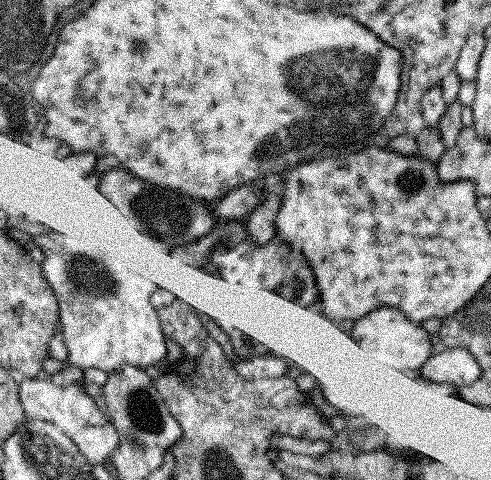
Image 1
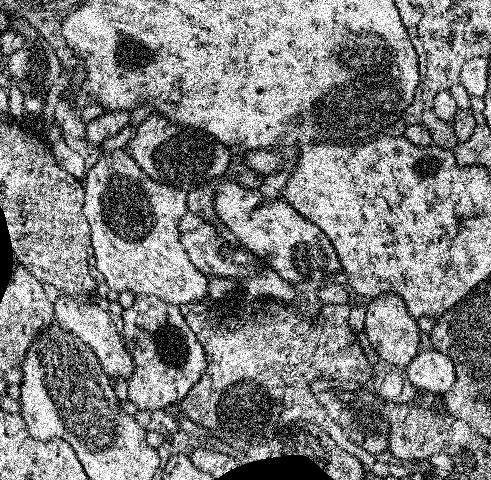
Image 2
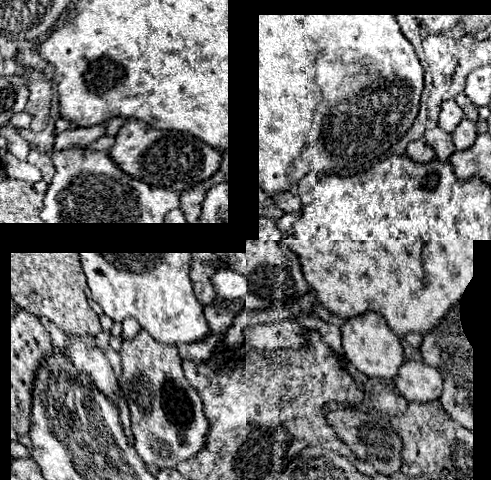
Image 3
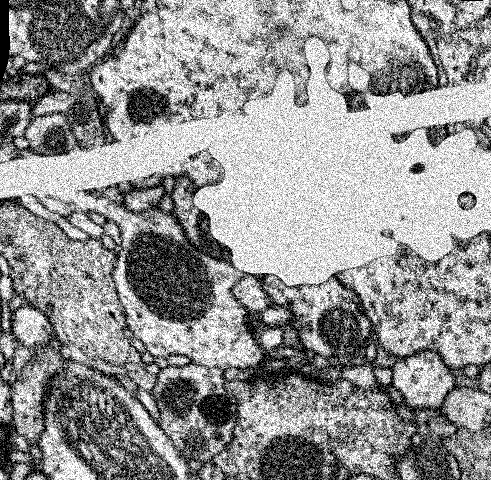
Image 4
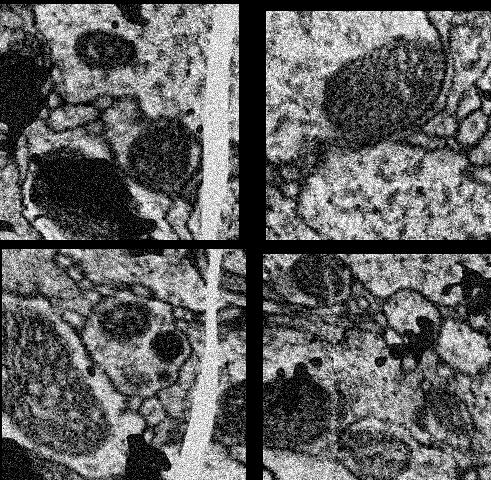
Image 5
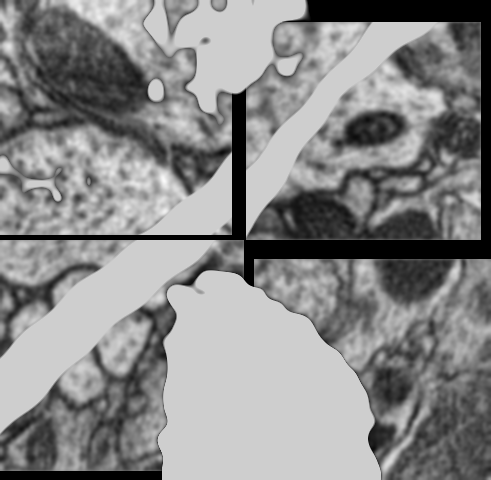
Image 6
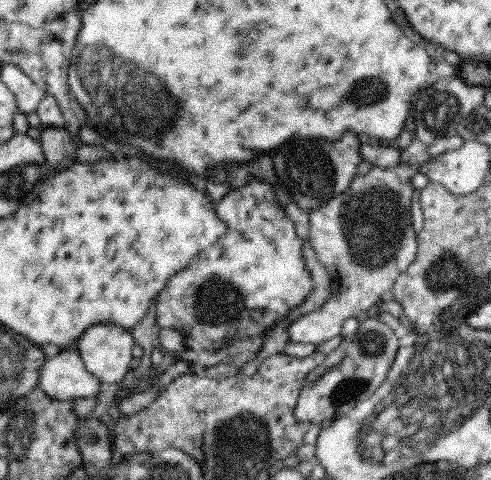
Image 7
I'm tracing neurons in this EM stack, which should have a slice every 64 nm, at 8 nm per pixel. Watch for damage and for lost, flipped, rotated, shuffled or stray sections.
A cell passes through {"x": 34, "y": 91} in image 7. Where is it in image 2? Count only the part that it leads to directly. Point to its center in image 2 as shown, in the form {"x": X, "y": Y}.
{"x": 475, "y": 73}

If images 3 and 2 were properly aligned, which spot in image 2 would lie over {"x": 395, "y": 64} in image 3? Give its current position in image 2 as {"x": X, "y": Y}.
{"x": 396, "y": 50}

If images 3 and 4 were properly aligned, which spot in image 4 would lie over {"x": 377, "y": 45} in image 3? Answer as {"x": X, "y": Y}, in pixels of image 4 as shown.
{"x": 388, "y": 40}

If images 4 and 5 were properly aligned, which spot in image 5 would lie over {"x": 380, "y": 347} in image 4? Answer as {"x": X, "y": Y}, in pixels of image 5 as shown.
{"x": 365, "y": 291}

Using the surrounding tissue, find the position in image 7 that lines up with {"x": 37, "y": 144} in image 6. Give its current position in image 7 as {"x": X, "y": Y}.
{"x": 81, "y": 180}

